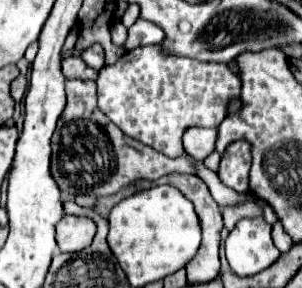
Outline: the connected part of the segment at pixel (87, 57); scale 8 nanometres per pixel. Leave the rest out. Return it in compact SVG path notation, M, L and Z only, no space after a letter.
M90 45L90 49L84 49L80 57L82 57L90 67L94 67L94 69L98 69L98 71L104 67L104 49L102 49L102 45Z

